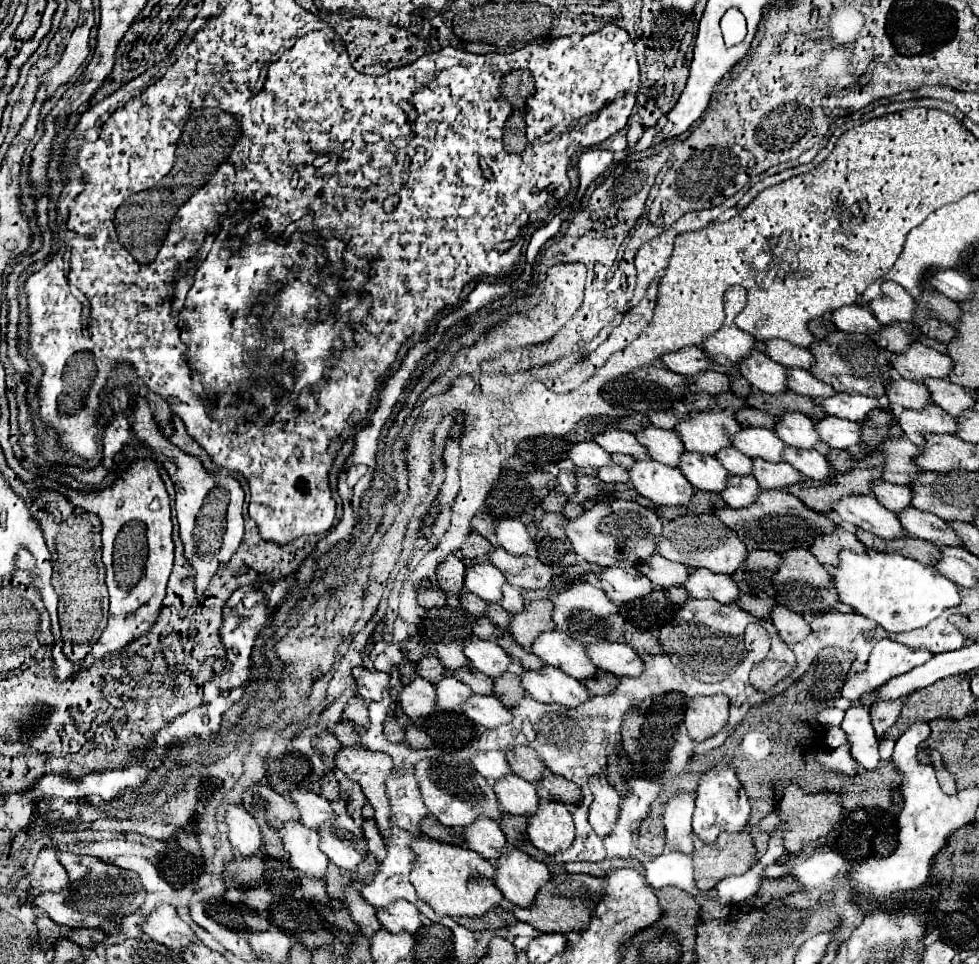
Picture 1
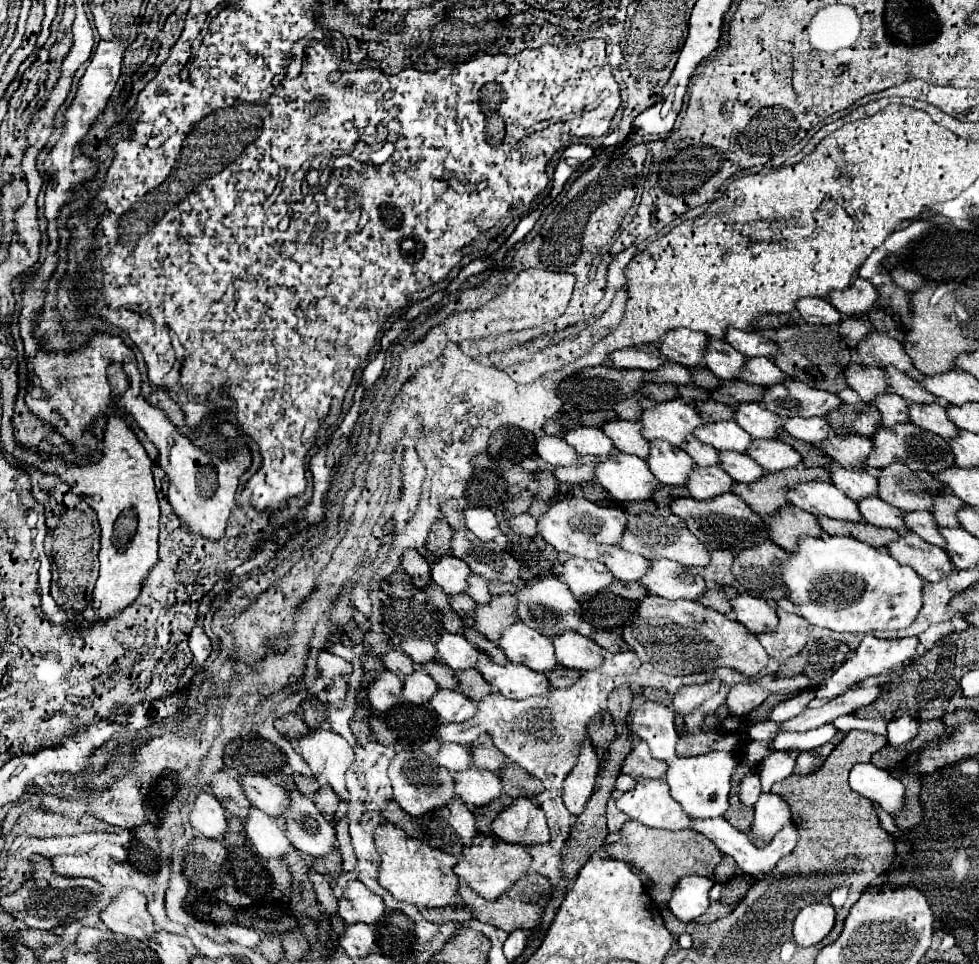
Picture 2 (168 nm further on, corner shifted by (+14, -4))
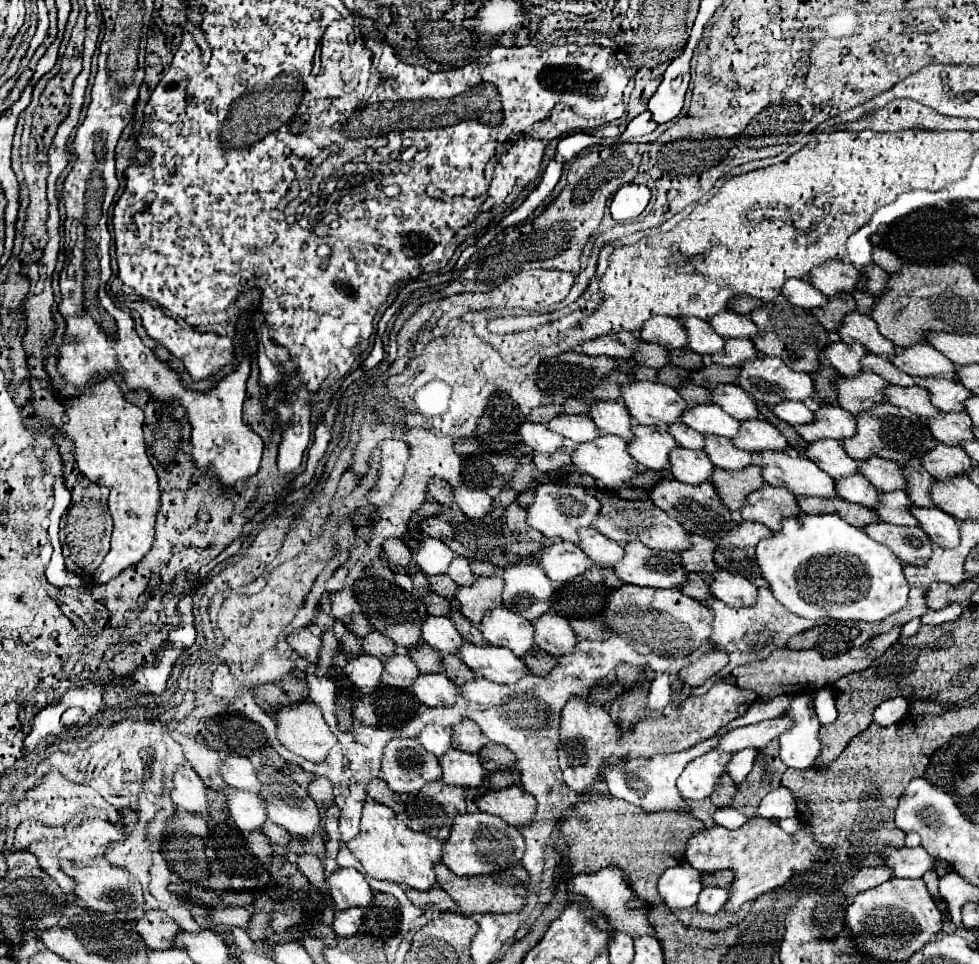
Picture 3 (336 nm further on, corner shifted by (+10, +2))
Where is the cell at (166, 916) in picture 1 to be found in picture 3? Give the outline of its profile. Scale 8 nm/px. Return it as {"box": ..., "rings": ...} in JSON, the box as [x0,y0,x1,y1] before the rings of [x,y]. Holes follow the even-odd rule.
{"box":[59,858,145,920],"rings":[[[95,858],[95,860],[89,860],[89,862],[71,862],[71,860],[61,860],[59,862],[59,868],[75,880],[75,896],[81,898],[89,908],[93,910],[101,910],[101,912],[111,912],[115,914],[117,918],[121,920],[137,920],[141,918],[141,914],[145,914],[143,906],[145,906],[145,900],[143,900],[143,890],[141,890],[141,884],[139,880],[125,868],[121,866],[115,866],[111,864],[109,860],[105,858]]]}

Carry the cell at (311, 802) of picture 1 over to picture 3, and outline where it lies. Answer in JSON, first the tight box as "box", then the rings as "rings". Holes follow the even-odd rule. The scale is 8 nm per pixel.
{"box":[221,756,261,792],"rings":[[[225,756],[221,760],[221,776],[223,780],[239,790],[249,790],[255,792],[261,788],[261,784],[257,782],[257,774],[251,766],[251,762],[245,756]]]}

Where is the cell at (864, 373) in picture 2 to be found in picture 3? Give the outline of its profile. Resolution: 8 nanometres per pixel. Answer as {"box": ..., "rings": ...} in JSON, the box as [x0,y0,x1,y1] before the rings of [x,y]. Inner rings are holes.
{"box":[823,342,867,376],"rings":[[[831,342],[825,346],[823,356],[837,368],[841,376],[853,376],[861,370],[861,358],[867,354],[865,346],[861,344],[845,344],[845,342]]]}

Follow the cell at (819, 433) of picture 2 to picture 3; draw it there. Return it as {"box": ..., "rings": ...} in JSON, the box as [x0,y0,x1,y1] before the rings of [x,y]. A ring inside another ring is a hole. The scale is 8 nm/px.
{"box":[771,400,813,428],"rings":[[[783,400],[775,406],[771,406],[771,410],[775,412],[777,418],[789,422],[795,428],[801,424],[813,422],[813,412],[803,402],[797,402],[797,400]]]}

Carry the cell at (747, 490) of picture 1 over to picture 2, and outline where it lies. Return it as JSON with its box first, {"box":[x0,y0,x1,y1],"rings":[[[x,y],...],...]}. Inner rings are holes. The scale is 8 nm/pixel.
{"box":[687,466,733,500],"rings":[[[695,466],[687,490],[695,500],[713,500],[733,488],[733,478],[723,468],[701,468]]]}

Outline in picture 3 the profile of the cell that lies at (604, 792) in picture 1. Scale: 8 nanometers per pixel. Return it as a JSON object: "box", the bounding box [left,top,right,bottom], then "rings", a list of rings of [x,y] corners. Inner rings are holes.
{"box":[559,680,757,794],"rings":[[[719,680],[707,694],[687,696],[677,708],[669,704],[663,714],[649,712],[631,728],[623,730],[603,706],[573,696],[563,706],[559,724],[559,766],[563,770],[565,784],[577,794],[589,792],[593,788],[593,780],[597,778],[597,770],[601,770],[601,758],[649,758],[653,754],[683,752],[717,734],[717,730],[727,722],[743,716],[755,700],[757,694],[753,690],[739,690],[735,684]]]}

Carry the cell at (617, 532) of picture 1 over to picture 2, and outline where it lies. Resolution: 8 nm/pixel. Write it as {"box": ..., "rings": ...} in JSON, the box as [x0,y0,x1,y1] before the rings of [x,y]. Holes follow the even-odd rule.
{"box":[539,498,627,560],"rings":[[[565,498],[549,506],[547,514],[539,518],[539,534],[557,550],[569,556],[597,560],[597,544],[619,544],[627,528],[627,516],[613,506],[599,506],[585,498]]]}

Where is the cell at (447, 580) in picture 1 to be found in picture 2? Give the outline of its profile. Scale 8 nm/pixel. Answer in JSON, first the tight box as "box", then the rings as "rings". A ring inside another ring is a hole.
{"box":[401,550,431,588],"rings":[[[405,550],[401,566],[413,578],[413,584],[417,588],[425,588],[429,584],[431,566],[429,566],[429,562],[417,550]]]}

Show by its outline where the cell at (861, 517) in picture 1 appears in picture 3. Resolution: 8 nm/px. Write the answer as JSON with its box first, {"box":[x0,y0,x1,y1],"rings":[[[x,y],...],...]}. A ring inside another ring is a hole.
{"box":[757,450,837,496],"rings":[[[761,450],[757,452],[757,456],[759,466],[763,468],[763,480],[767,484],[783,486],[795,496],[837,496],[833,478],[817,468],[815,462],[811,462],[809,458],[793,456],[779,450]]]}

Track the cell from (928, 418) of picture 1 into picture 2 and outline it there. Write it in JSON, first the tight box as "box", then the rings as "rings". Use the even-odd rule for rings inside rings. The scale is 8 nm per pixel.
{"box":[873,392,909,428],"rings":[[[885,392],[885,394],[877,396],[877,400],[873,404],[881,410],[883,428],[893,428],[893,424],[909,422],[909,404],[901,396],[897,396],[893,392]]]}

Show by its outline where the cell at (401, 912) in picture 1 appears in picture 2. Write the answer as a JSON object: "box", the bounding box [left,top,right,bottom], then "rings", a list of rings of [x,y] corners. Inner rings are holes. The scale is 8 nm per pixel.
{"box":[339,880,387,924],"rings":[[[353,880],[343,892],[343,898],[339,900],[339,916],[347,924],[357,924],[357,922],[379,924],[385,920],[387,912],[381,896],[373,894],[359,880]]]}

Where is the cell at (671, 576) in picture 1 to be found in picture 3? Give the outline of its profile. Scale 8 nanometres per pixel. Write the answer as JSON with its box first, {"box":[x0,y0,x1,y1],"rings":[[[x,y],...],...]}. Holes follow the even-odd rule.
{"box":[577,528,621,566],"rings":[[[579,528],[579,542],[577,546],[599,566],[611,566],[613,562],[617,562],[617,558],[621,558],[621,544],[605,538],[603,534],[599,534],[593,528]]]}

